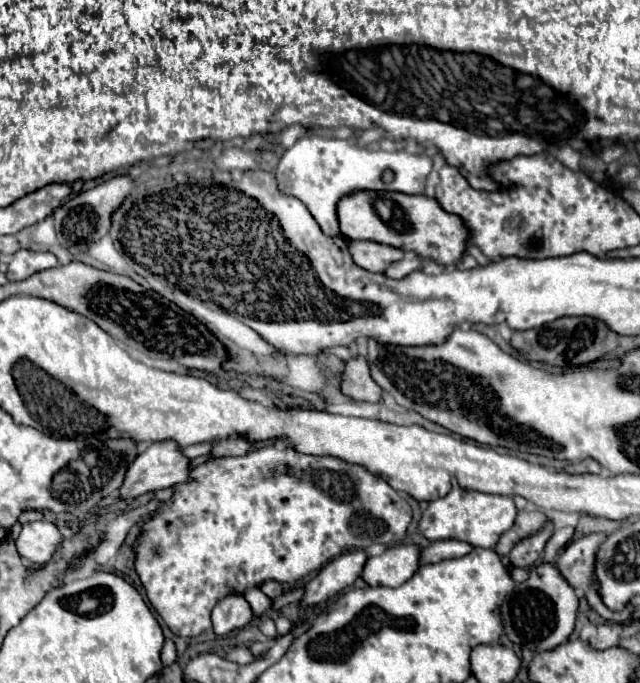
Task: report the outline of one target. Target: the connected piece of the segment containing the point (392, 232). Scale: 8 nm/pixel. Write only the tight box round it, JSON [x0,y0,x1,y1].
[337,190,467,266]

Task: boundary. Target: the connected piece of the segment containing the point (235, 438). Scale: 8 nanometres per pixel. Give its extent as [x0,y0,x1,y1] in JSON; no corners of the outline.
[211,434,253,458]

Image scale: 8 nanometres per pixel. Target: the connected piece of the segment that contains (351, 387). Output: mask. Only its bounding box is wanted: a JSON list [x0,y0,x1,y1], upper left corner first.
[341,358,381,404]

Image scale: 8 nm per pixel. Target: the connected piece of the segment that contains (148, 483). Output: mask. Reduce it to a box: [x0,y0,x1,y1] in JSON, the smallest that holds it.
[119,440,191,498]

